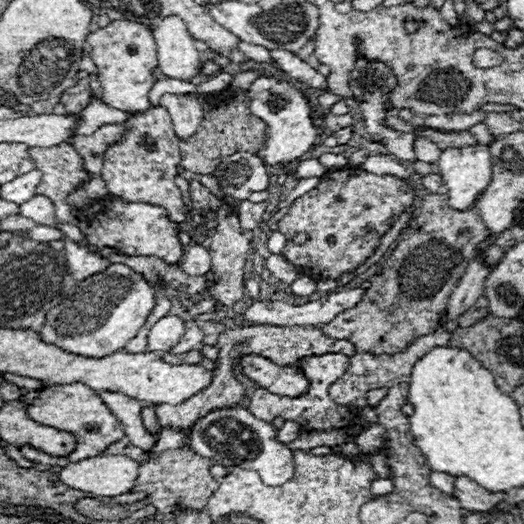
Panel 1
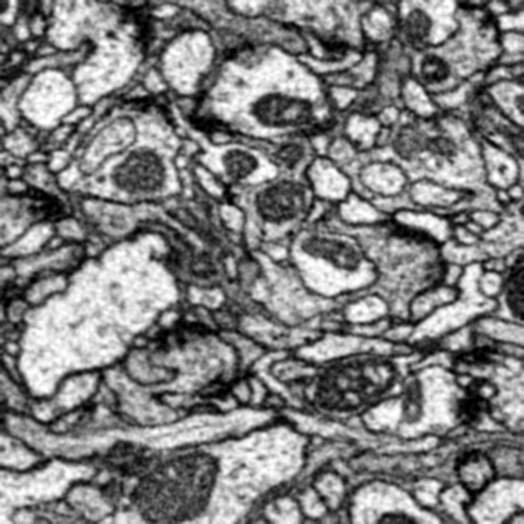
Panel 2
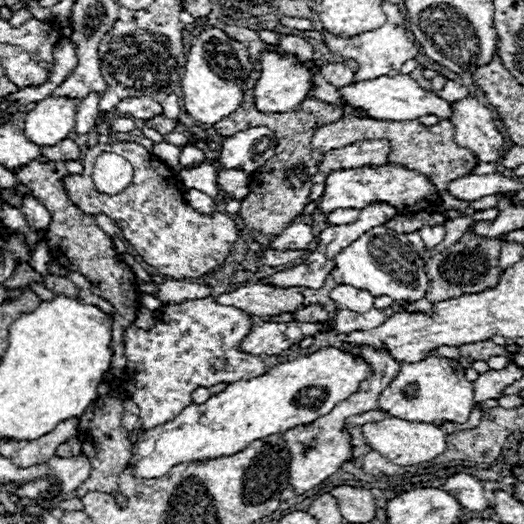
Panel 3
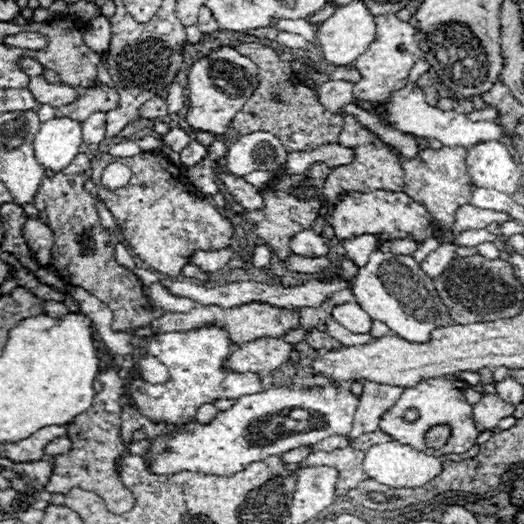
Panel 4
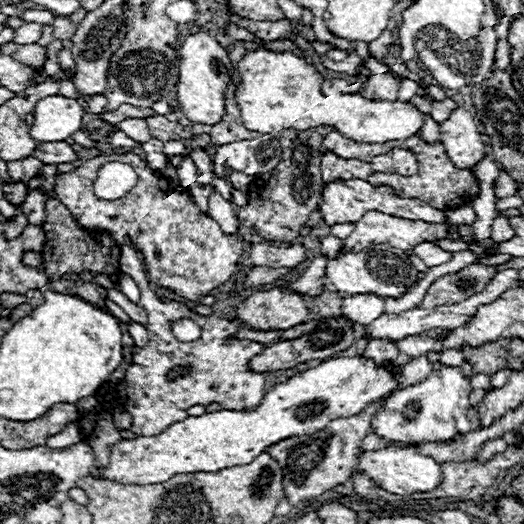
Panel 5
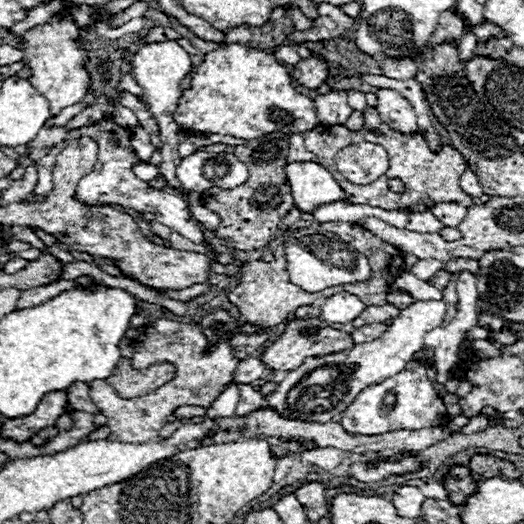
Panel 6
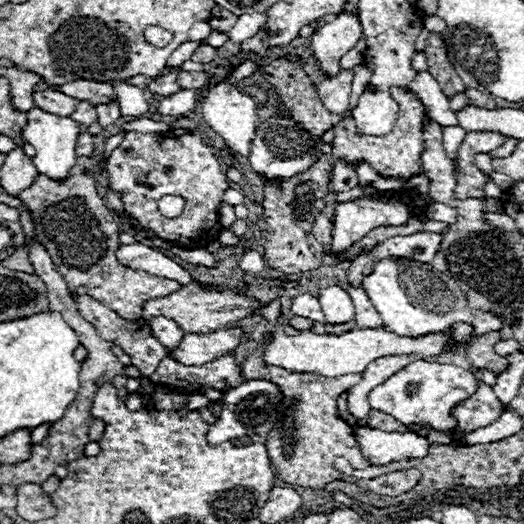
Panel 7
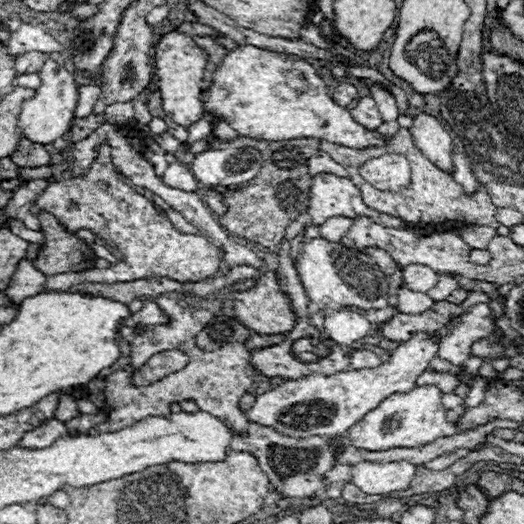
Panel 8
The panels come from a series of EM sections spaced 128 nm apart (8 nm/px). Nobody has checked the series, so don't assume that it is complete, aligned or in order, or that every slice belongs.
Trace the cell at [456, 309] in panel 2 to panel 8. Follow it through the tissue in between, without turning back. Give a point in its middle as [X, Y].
[320, 406]

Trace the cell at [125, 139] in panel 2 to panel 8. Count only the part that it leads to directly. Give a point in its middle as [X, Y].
[153, 248]

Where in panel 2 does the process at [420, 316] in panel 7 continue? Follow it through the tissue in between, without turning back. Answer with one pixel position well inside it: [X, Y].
[328, 264]

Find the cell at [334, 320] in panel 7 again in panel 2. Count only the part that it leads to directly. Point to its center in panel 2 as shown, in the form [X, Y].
[370, 309]

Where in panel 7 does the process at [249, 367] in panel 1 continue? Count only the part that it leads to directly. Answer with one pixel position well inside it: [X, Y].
[197, 349]

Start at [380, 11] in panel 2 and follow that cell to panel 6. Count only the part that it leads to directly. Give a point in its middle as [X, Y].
[332, 23]

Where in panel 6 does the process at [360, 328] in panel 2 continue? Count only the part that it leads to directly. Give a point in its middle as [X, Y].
[373, 314]

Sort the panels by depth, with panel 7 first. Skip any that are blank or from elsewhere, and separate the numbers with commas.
7, 1, 4, 3, 5, 8, 6, 2

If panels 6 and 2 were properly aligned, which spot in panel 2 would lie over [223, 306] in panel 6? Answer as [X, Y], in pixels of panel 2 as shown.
[241, 302]

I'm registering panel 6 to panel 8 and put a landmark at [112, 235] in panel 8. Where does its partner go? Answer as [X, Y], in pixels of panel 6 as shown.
[89, 244]

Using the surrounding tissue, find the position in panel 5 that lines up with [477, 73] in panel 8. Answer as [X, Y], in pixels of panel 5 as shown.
[503, 59]

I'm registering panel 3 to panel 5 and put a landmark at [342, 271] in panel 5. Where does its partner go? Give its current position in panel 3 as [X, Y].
[340, 256]

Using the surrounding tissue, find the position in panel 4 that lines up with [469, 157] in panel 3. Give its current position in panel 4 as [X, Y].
[470, 188]

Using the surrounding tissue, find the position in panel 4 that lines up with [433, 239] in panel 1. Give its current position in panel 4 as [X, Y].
[79, 218]

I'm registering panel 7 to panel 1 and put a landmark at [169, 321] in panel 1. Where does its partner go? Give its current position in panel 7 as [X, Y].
[338, 291]

